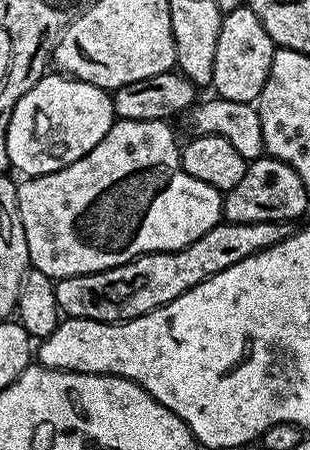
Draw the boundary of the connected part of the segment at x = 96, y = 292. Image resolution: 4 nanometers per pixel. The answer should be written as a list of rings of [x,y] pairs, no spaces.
[[[288,221],[217,224],[191,246],[179,252],[155,252],[138,256],[130,263],[89,275],[60,277],[56,282],[56,304],[68,319],[102,321],[104,324],[125,323],[153,309],[170,304],[179,295],[202,284],[227,267],[254,256],[263,249],[283,241],[293,231]]]

